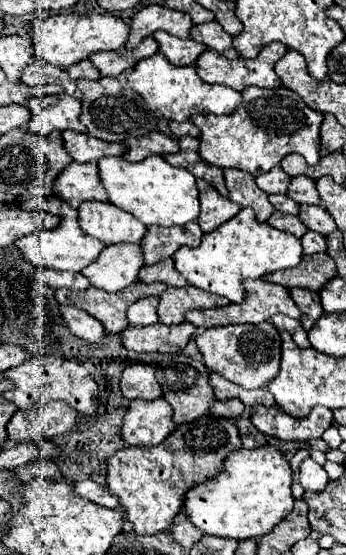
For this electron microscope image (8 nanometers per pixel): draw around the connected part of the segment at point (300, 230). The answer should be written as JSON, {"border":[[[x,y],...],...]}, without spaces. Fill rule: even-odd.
{"border":[[[274,212],[268,220],[268,224],[272,224],[274,228],[278,230],[284,230],[284,232],[290,232],[294,234],[296,238],[302,238],[306,234],[306,226],[300,222],[298,216],[290,216],[290,214],[282,214],[282,212]]]}

